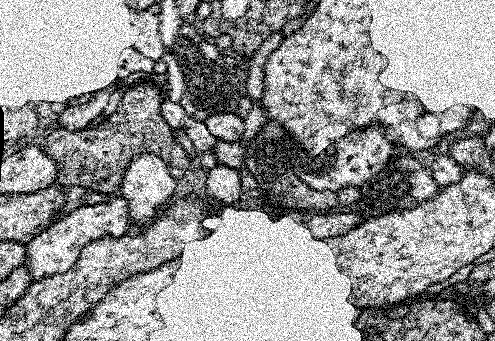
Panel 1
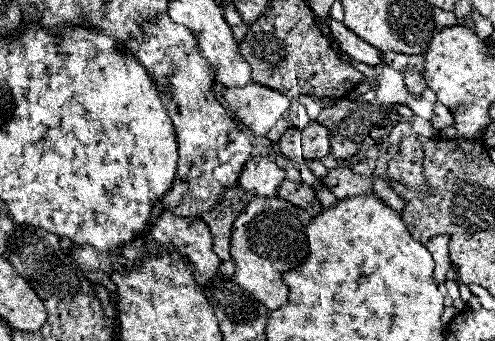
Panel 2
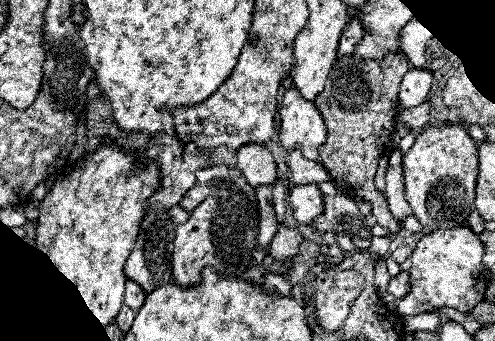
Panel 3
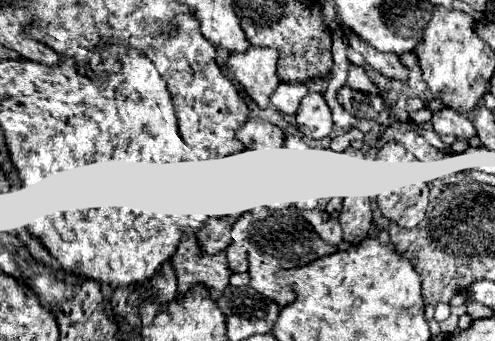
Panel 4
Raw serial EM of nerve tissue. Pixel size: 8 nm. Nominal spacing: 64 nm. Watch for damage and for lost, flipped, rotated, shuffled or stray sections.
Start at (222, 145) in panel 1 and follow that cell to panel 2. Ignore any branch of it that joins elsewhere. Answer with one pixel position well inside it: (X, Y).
(297, 194)

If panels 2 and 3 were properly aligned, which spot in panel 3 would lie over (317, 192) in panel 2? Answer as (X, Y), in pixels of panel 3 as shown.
(260, 234)

